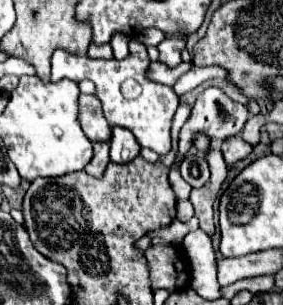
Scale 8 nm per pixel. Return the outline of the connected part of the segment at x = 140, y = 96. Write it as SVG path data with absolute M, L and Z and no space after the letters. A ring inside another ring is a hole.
M131 39L129 55L121 61L117 59L89 59L87 55L71 55L63 49L57 49L51 59L51 79L59 81L63 77L73 81L89 79L95 83L95 95L103 103L103 113L109 125L119 125L129 129L141 147L149 147L159 155L165 155L171 149L171 119L179 105L179 97L173 87L155 83L147 77L149 57L143 43ZM125 81L131 81L131 91L125 89Z

